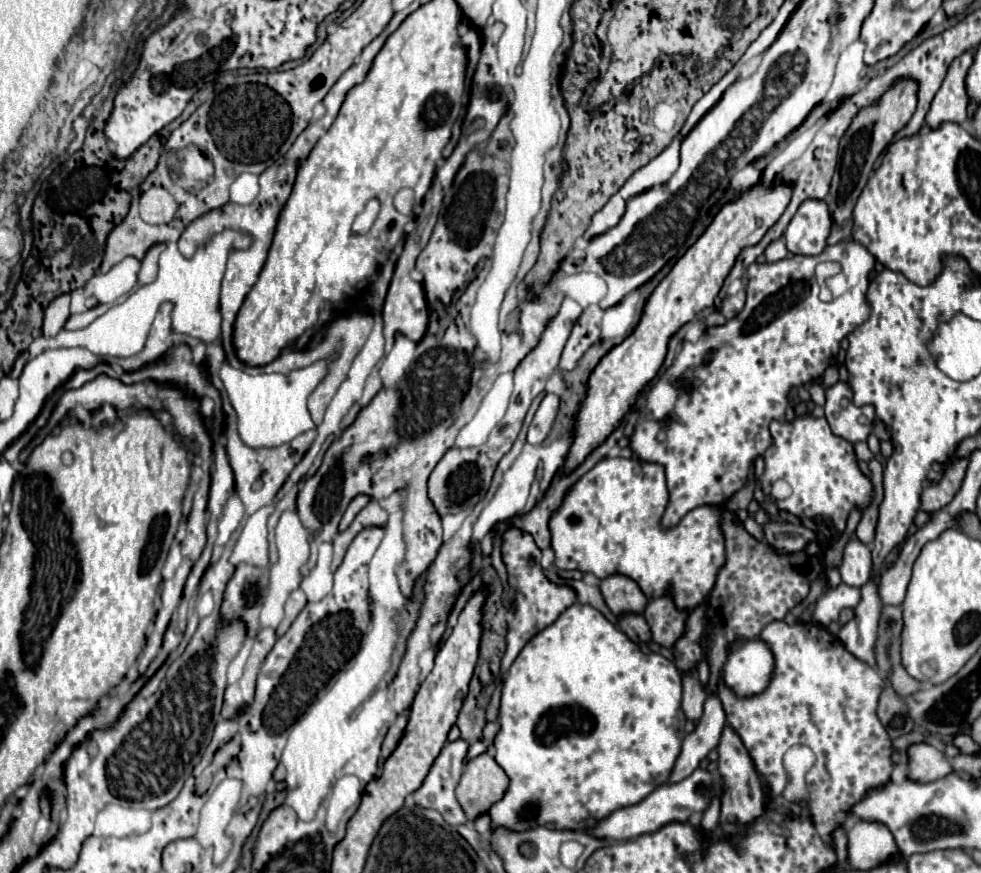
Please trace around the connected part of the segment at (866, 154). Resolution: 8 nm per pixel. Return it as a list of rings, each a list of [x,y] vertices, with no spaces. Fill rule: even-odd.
[[[908,77],[896,79],[876,103],[872,103],[856,113],[856,117],[852,119],[844,137],[840,139],[838,167],[836,167],[836,175],[832,179],[830,193],[826,197],[830,215],[832,215],[832,231],[828,237],[828,245],[836,245],[838,241],[850,237],[852,209],[856,205],[856,199],[860,197],[860,193],[874,169],[874,161],[878,159],[878,155],[888,147],[888,143],[894,139],[894,135],[910,121],[910,117],[916,109],[916,101],[918,101],[916,93],[918,93],[918,83],[914,79],[908,79]]]

